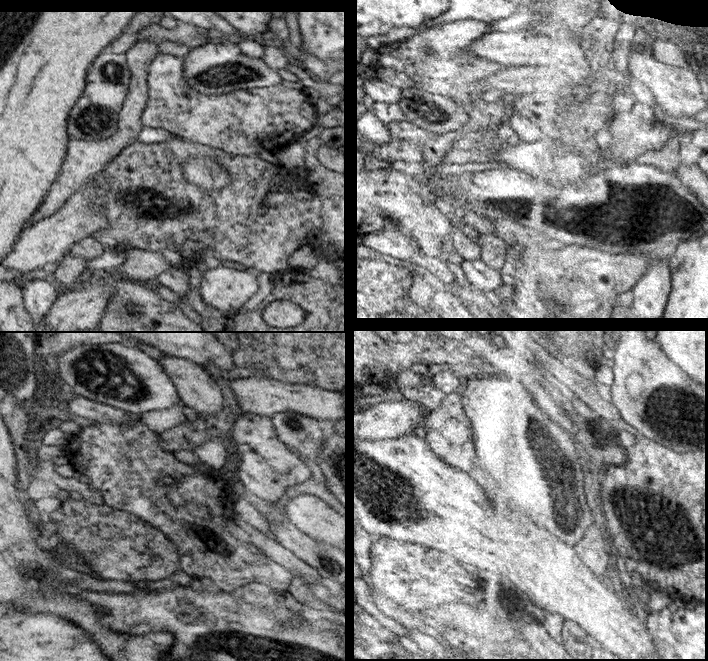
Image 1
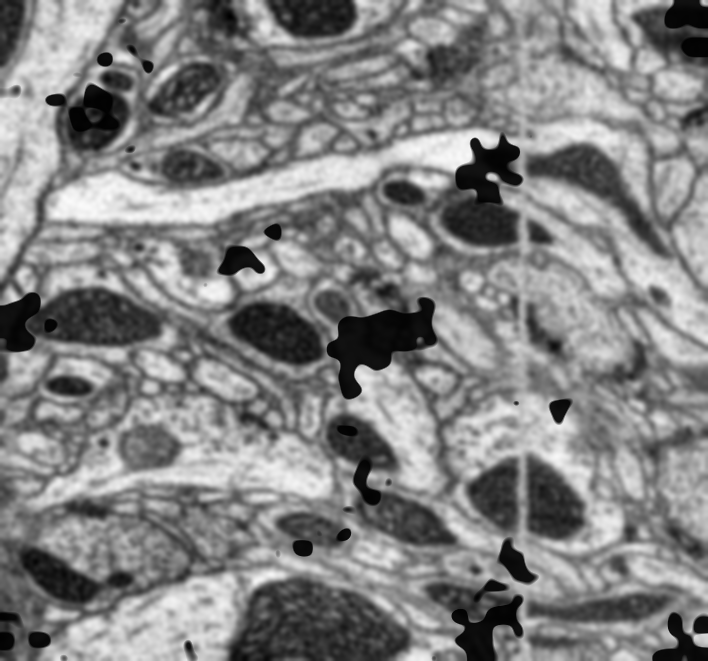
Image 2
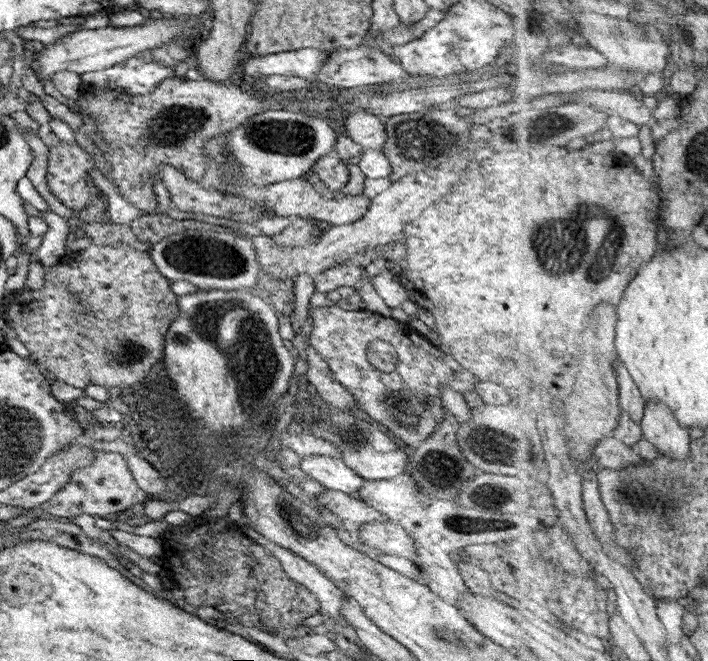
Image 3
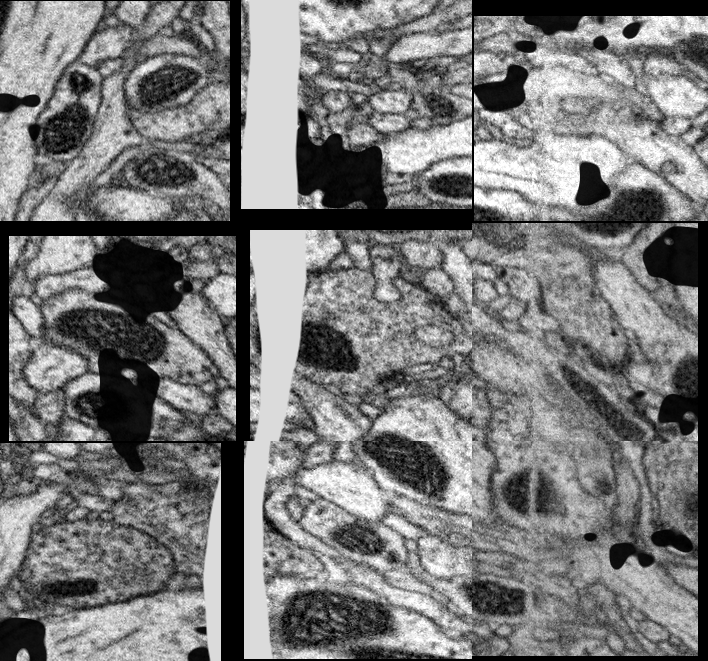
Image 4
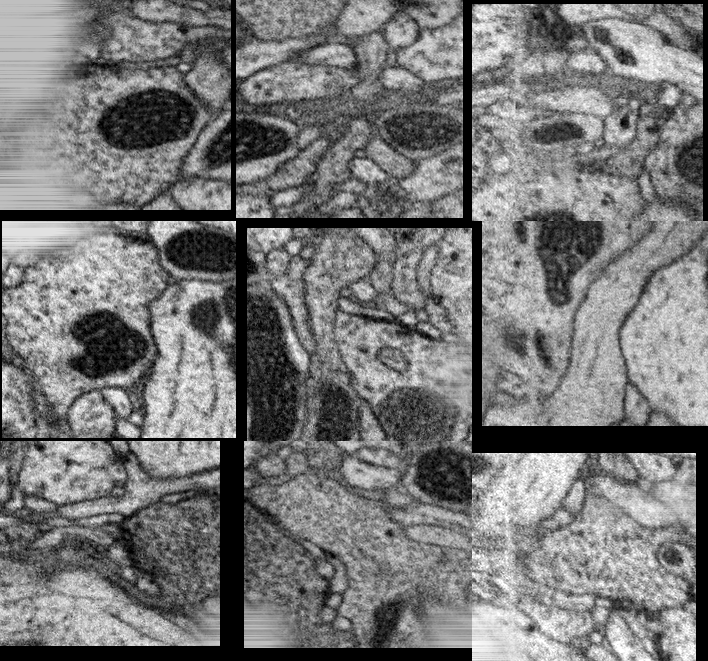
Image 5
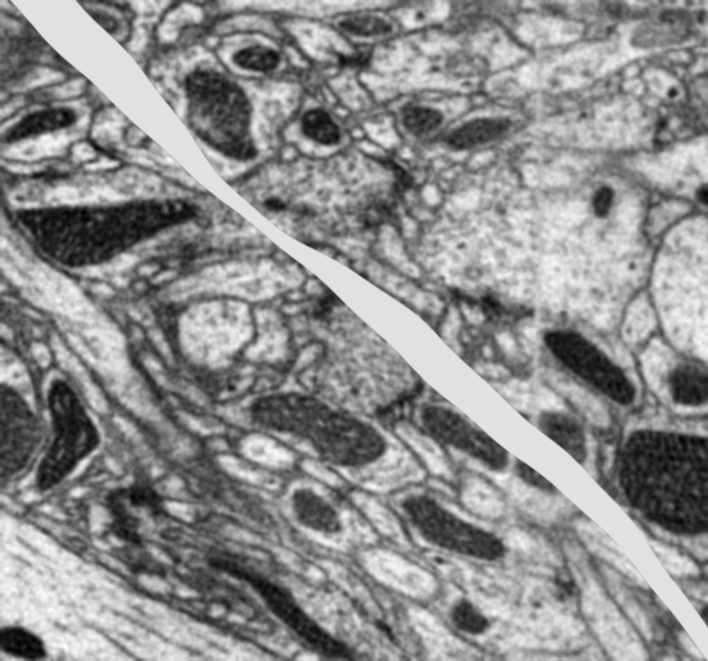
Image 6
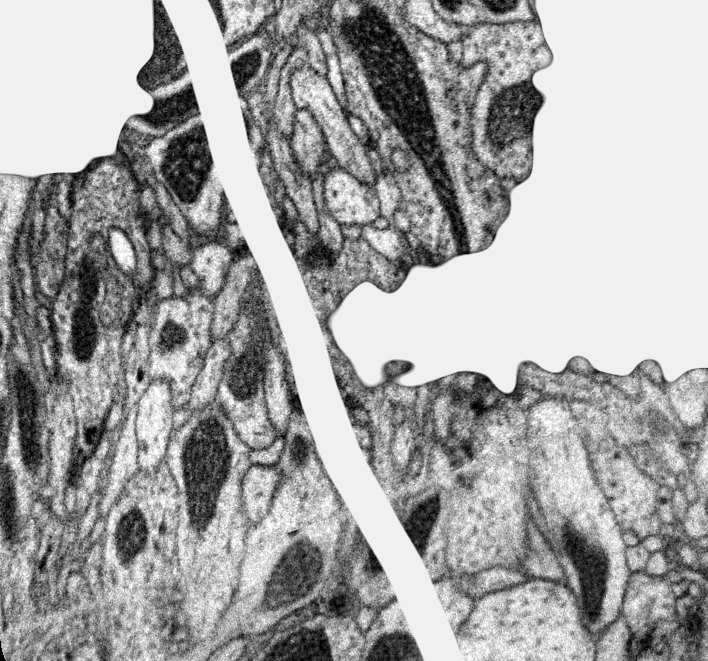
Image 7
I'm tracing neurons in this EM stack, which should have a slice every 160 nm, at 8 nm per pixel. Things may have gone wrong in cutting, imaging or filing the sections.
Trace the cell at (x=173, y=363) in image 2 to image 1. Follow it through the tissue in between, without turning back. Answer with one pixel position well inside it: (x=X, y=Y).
(x=197, y=390)

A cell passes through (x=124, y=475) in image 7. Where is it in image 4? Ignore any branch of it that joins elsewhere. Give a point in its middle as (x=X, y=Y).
(x=362, y=541)

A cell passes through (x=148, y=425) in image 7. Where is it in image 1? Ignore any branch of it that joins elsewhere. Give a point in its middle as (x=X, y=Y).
(x=312, y=517)

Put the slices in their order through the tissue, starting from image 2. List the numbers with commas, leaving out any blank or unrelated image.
2, 4, 1, 7, 6, 3, 5

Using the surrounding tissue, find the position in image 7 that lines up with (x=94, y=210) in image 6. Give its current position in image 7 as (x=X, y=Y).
(x=396, y=46)

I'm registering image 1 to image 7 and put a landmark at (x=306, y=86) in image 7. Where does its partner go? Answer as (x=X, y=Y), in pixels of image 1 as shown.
(x=102, y=295)

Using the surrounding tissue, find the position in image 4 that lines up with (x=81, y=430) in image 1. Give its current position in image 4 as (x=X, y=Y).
(x=81, y=457)

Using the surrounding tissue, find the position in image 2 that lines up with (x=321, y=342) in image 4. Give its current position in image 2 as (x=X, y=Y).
(x=286, y=334)

